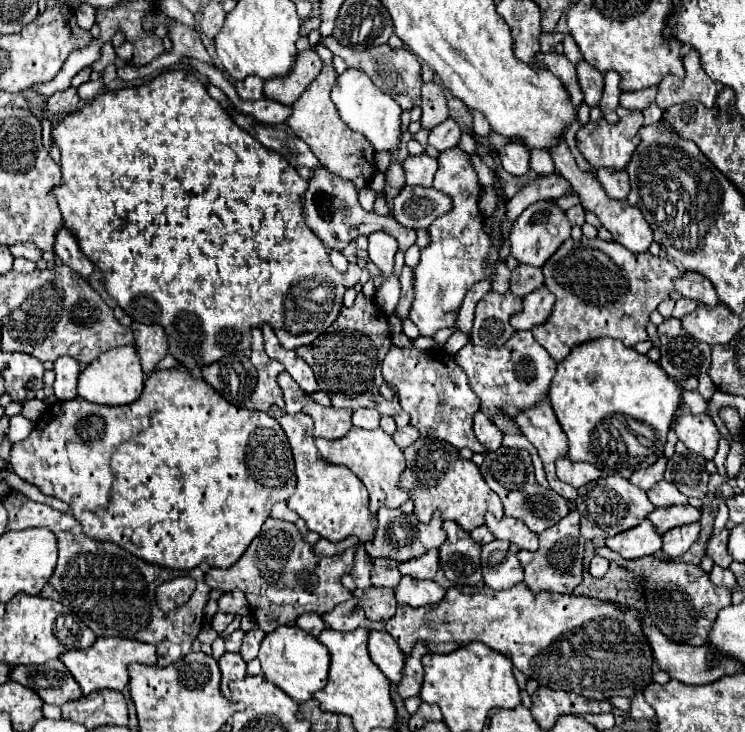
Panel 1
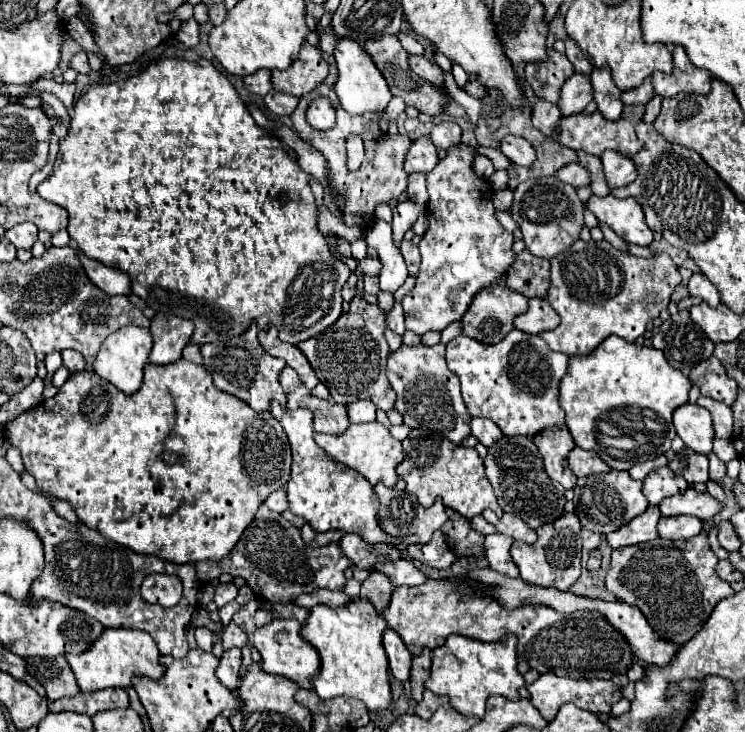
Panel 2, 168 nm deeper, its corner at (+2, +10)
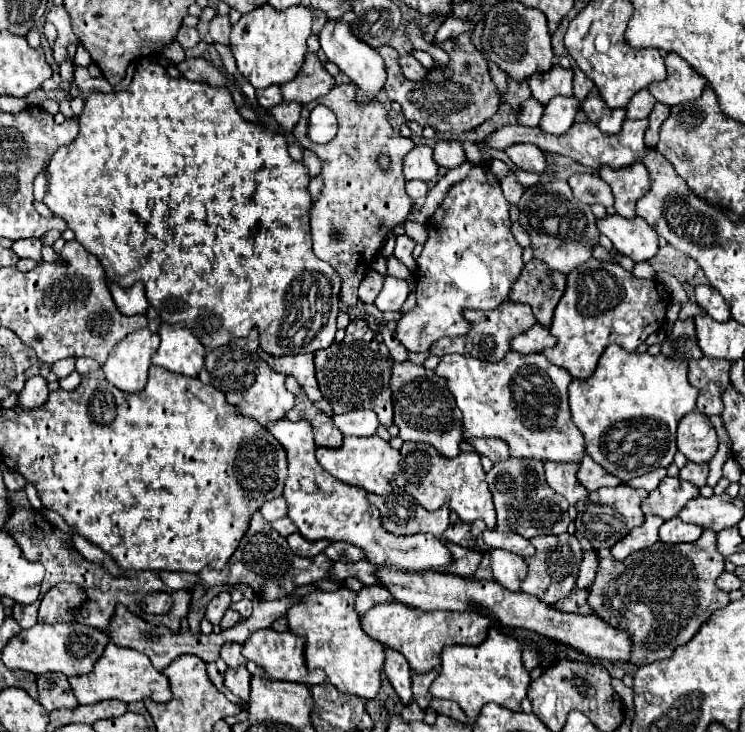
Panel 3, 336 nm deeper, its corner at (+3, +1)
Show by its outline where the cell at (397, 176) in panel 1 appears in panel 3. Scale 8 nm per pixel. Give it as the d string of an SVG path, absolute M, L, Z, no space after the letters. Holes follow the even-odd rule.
M353 83L335 85L325 97L315 103L303 105L301 121L293 129L293 137L301 147L313 149L321 159L323 189L311 209L311 233L313 251L319 259L327 261L341 277L339 299L345 307L357 307L357 289L365 273L371 269L373 259L383 247L389 231L403 225L413 211L413 199L405 193L405 177L401 173L403 157L415 147L407 137L401 137L389 123L387 109L371 99L357 101L359 87ZM325 103L339 119L339 139L325 145L317 145L307 137L309 113L315 105ZM387 153L391 157L391 169L383 171L377 163L377 155ZM333 233L341 233L341 239L333 239Z

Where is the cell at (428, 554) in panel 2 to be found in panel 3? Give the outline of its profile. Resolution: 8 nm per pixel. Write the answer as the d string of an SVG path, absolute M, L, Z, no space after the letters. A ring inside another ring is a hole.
M445 543L445 545L453 553L453 565L445 569L447 573L461 575L461 577L469 577L469 575L473 575L477 571L477 567L479 567L479 563L483 559L483 555L479 551L471 551L471 549L453 545L453 543Z

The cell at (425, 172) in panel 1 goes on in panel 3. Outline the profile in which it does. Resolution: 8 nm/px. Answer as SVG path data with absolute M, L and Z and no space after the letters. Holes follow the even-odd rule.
M417 145L413 147L405 159L403 159L403 175L405 179L421 179L421 181L431 181L439 167L433 163L433 149L427 145Z

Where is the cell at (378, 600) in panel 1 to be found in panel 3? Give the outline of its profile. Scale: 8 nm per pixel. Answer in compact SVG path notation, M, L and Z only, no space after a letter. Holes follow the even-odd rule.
M365 585L359 593L357 593L357 599L355 599L355 611L359 615L363 615L365 611L369 611L373 605L377 603L385 603L385 601L393 601L393 597L383 591L381 585Z

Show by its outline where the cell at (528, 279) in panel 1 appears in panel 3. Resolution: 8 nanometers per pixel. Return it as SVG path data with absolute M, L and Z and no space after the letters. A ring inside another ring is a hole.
M533 259L523 267L521 277L515 281L509 299L527 303L543 327L551 325L553 311L565 293L567 275L549 269L541 259Z

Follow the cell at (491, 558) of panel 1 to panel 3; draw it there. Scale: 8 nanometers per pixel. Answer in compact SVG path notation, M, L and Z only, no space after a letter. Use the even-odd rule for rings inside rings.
M497 549L491 551L491 569L493 569L493 579L509 591L519 591L521 581L527 577L527 565L523 557L507 551L497 551Z

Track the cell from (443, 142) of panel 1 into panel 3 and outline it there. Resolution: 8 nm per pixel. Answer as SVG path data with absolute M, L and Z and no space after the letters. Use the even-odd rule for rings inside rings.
M439 141L435 145L435 153L433 153L433 161L439 165L439 167L445 167L445 169L453 169L453 167L459 167L467 161L465 157L465 151L461 147L459 141Z

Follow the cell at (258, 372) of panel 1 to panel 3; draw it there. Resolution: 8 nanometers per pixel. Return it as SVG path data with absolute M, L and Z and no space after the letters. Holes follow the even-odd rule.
M257 329L243 339L233 339L231 343L211 349L205 359L205 369L211 375L211 385L225 393L231 405L235 405L241 415L257 419L263 427L267 423L279 421L293 407L295 397L285 389L285 375L275 373L261 357L259 357L259 339Z

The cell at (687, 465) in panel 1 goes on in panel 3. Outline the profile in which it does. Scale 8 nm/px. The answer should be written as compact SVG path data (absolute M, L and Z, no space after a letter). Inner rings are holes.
M687 463L681 471L679 471L679 479L689 481L697 487L707 485L707 475L709 475L709 465L707 463Z

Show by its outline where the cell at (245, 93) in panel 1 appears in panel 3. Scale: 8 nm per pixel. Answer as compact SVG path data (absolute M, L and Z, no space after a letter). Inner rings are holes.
M272 85L267 87L265 91L256 91L256 98L259 105L265 109L277 105L283 101L280 86Z

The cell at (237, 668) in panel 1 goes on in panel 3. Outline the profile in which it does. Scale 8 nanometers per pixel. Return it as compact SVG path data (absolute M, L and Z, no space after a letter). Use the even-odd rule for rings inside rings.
M241 665L237 669L227 669L227 673L225 673L225 687L233 695L237 695L239 699L249 701L249 679L251 679L251 675L245 669L245 665Z

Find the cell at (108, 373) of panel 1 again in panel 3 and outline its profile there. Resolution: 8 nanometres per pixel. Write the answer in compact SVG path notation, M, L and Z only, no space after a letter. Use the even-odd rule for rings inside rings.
M149 329L127 335L103 365L103 373L109 383L125 393L139 393L147 383L147 371L151 357L159 347L159 335Z

